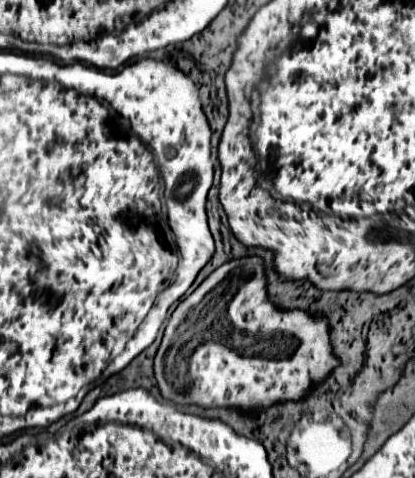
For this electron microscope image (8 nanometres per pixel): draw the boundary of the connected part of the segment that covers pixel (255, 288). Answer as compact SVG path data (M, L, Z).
M256 256L222 264L182 300L154 358L156 380L166 400L242 410L302 398L310 382L322 378L330 366L334 354L330 354L326 322L314 322L300 310L294 314L274 310L266 302L266 276Z

